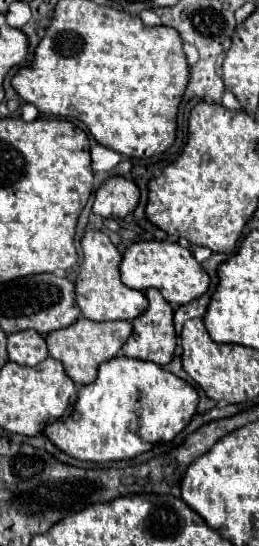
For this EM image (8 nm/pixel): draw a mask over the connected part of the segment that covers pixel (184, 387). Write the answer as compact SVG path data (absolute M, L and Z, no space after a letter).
M116 356L98 366L98 376L92 384L80 386L74 412L62 420L46 424L44 434L58 450L76 460L84 462L126 460L150 450L152 444L156 442L170 442L180 430L188 426L188 422L196 414L196 406L198 406L198 392L182 378L174 376L172 372L166 372L154 362Z

